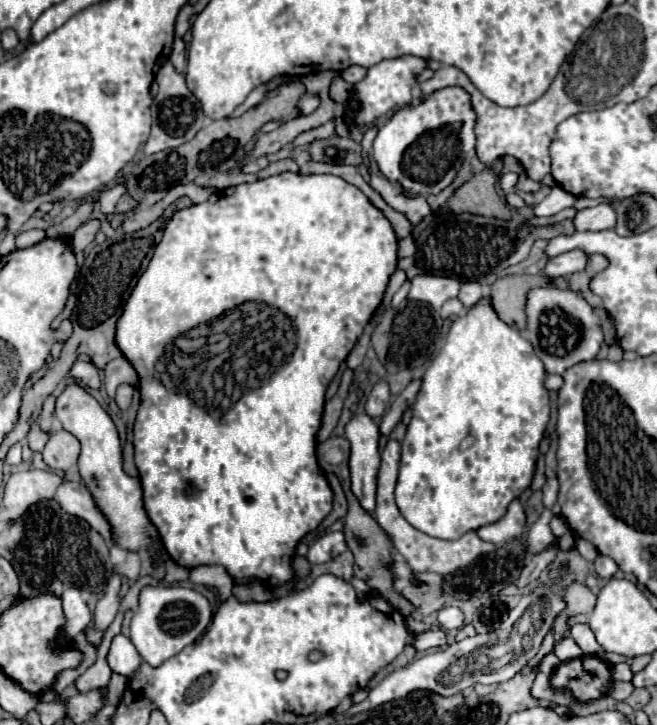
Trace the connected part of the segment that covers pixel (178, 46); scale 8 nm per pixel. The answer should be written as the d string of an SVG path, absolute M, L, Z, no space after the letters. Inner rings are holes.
M175 38L175 44L173 44L169 58L171 58L177 72L185 72L185 42L181 38Z

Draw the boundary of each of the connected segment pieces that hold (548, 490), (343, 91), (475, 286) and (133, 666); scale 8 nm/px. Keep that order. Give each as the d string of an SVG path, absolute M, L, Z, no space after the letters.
M547 478L545 486L543 486L543 504L545 508L551 508L557 500L557 490L559 490L559 484L557 484L557 478Z
M335 76L333 82L331 82L331 90L329 90L329 94L331 94L331 98L333 98L335 102L343 102L343 100L349 98L351 90L353 90L353 86L351 86L349 82L345 82L341 76Z
M465 282L461 284L461 290L459 290L459 300L471 308L473 304L477 304L477 300L483 296L483 286L479 282Z
M117 634L111 642L111 648L107 654L107 664L113 672L123 674L131 680L135 676L135 672L139 670L139 666L143 664L143 658L127 636Z

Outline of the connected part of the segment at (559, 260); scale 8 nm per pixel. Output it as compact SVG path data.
M571 250L565 254L559 254L557 258L551 258L547 262L547 266L543 268L543 274L549 278L557 278L557 276L569 276L575 272L581 272L585 268L587 256L585 252L579 250Z

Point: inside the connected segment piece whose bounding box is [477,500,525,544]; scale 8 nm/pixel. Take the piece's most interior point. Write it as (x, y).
(512, 525)

